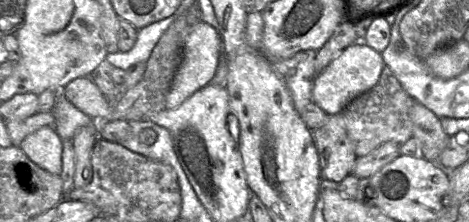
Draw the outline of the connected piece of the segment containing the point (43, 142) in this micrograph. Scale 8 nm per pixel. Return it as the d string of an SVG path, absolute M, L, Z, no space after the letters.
M42 127L34 131L24 138L19 148L44 170L61 174L63 140L54 128Z

